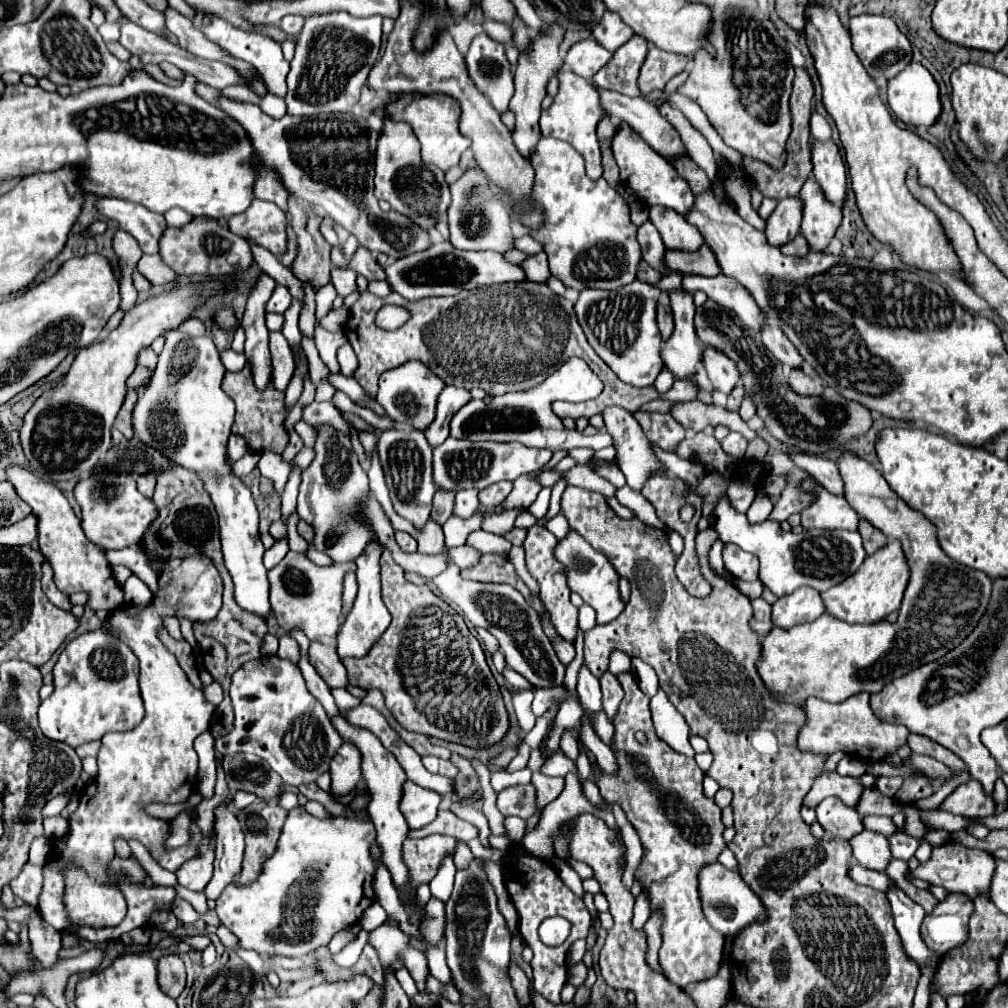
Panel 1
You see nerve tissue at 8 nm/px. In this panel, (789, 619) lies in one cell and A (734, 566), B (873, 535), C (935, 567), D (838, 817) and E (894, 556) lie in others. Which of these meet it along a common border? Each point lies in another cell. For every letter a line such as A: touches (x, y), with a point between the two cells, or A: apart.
A: apart
B: apart
C: touches (799, 624)
D: apart
E: touches (823, 601)

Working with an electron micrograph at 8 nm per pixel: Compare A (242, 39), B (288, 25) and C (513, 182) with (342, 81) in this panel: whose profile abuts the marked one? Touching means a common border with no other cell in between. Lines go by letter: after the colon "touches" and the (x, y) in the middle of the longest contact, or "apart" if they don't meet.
A: touches (286, 80)
B: touches (302, 26)
C: touches (369, 70)

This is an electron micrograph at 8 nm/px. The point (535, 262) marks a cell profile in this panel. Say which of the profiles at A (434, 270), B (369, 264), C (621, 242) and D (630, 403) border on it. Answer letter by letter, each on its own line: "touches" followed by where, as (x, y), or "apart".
A: touches (524, 271)
B: apart
C: touches (548, 262)
D: touches (535, 281)

